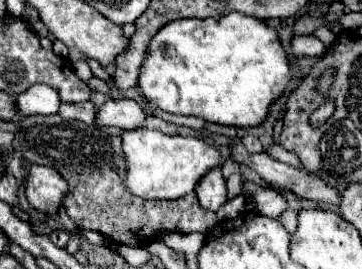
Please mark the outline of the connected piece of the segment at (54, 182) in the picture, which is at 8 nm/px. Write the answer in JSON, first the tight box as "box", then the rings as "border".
{"box":[25,166,69,216],"border":[[[31,166],[27,174],[25,196],[35,210],[47,216],[57,214],[63,206],[65,192],[69,192],[69,186],[59,172],[53,172],[53,168],[47,166]]]}

